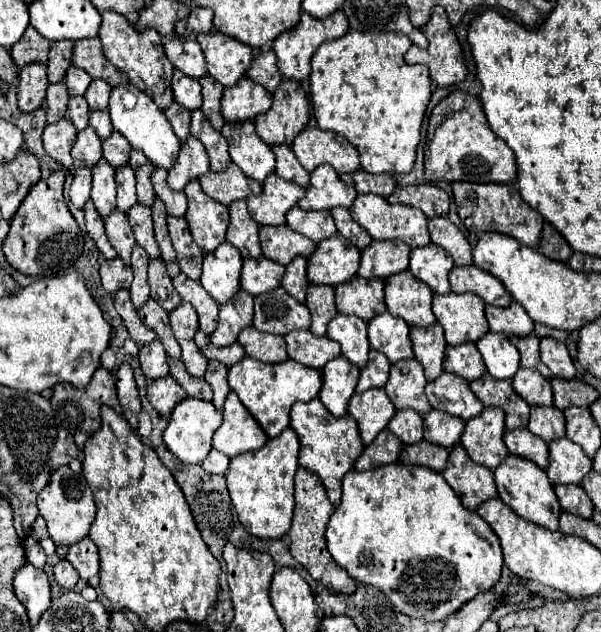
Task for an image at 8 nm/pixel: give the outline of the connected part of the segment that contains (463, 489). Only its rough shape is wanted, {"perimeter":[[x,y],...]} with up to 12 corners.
{"perimeter":[[460,444],[442,476],[464,508],[498,498],[494,472]]}

